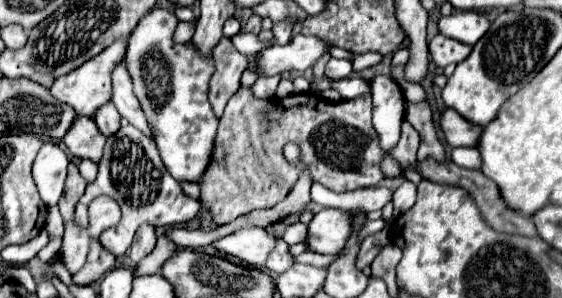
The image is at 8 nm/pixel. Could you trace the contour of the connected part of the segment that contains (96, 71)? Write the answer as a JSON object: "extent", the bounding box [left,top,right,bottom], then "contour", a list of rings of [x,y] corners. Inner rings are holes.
{"extent":[49,40,127,116],"contour":[[[117,40],[117,42],[111,44],[109,48],[105,48],[101,54],[97,54],[97,56],[91,58],[89,62],[81,64],[79,68],[75,68],[73,72],[55,78],[55,82],[53,82],[51,88],[49,88],[51,96],[55,96],[57,100],[61,100],[61,102],[65,102],[65,104],[71,104],[73,110],[75,110],[79,116],[93,116],[95,110],[97,110],[101,104],[109,102],[109,96],[111,96],[109,70],[113,70],[113,64],[117,64],[117,62],[123,60],[123,56],[125,56],[125,46],[127,46],[127,40]]]}

